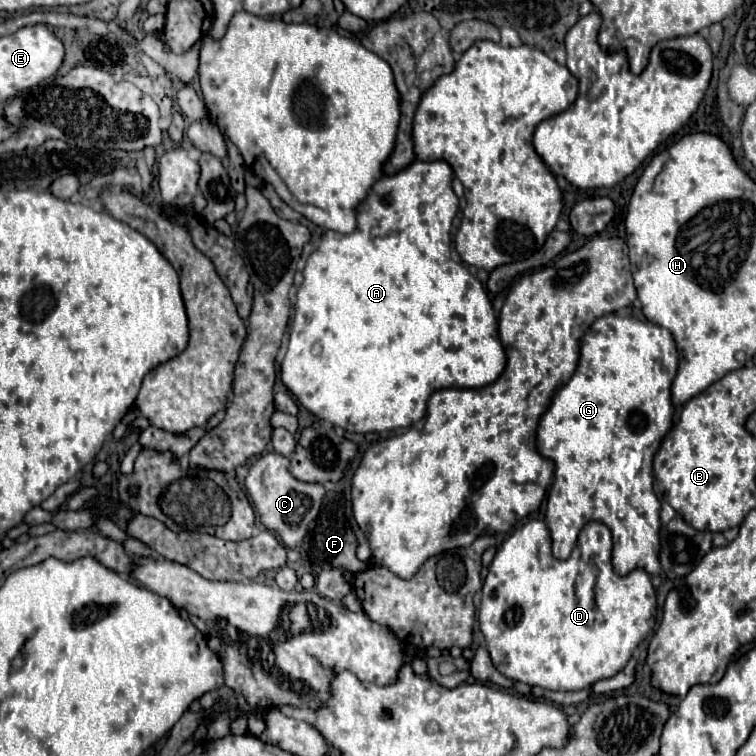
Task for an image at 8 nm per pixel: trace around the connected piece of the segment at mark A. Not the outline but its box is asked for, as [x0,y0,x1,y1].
[281,161,507,433]

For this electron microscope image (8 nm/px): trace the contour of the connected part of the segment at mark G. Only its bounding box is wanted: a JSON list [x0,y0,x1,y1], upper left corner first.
[537,315,679,579]

